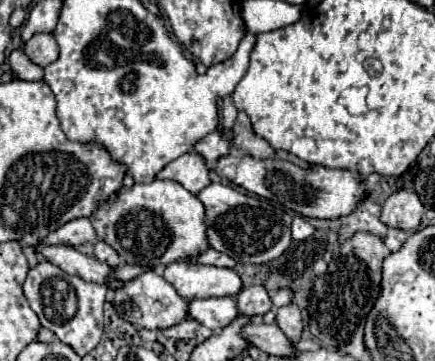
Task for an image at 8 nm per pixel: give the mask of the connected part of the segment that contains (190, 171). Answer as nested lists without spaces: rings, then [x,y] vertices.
[[[195,151],[183,153],[179,159],[167,163],[167,167],[163,167],[163,171],[159,171],[157,179],[177,181],[191,193],[199,193],[203,187],[207,187],[211,183],[209,169]]]

